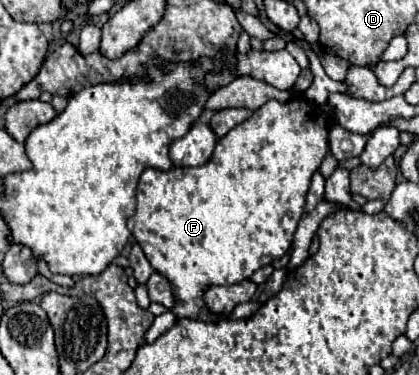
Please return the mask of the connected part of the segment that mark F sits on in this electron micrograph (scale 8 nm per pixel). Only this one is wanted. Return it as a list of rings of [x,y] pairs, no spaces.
[[[305,96],[291,98],[287,102],[267,100],[261,108],[257,108],[253,112],[251,118],[247,118],[241,124],[237,124],[237,128],[233,128],[227,136],[219,138],[219,142],[215,146],[215,152],[213,152],[213,156],[211,156],[211,160],[207,164],[195,166],[195,168],[191,168],[191,166],[187,166],[187,168],[175,166],[175,168],[171,168],[167,172],[157,170],[157,168],[147,168],[141,174],[141,180],[139,180],[139,186],[137,186],[137,212],[127,220],[127,228],[131,230],[131,234],[135,236],[139,246],[143,248],[143,252],[145,252],[147,260],[151,262],[153,270],[163,274],[173,284],[173,292],[177,296],[177,308],[173,308],[171,312],[177,318],[197,318],[197,320],[205,320],[205,322],[215,320],[215,316],[211,316],[205,310],[205,304],[203,304],[203,290],[207,286],[213,286],[213,284],[235,284],[235,282],[247,280],[261,266],[273,264],[275,260],[285,256],[285,252],[289,250],[289,246],[293,242],[293,232],[297,230],[297,224],[299,224],[299,220],[303,216],[305,198],[307,198],[307,190],[311,186],[311,178],[319,170],[323,158],[329,152],[329,128],[331,128],[331,124],[333,124],[333,118],[317,102],[313,102],[313,100],[305,98]]]

